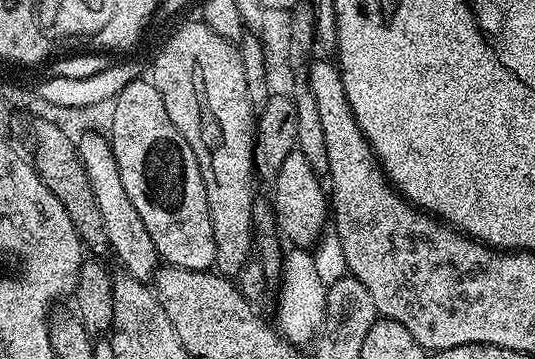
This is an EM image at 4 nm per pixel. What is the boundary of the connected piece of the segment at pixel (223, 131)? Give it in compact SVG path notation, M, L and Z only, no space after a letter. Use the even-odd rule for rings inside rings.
M201 20L187 22L177 27L156 52L149 81L157 88L157 92L161 92L161 100L165 103L165 112L169 112L169 120L173 120L173 128L185 136L185 144L189 144L189 148L193 148L193 156L197 156L213 224L214 269L224 276L235 276L246 264L247 257L251 258L253 254L253 208L257 201L257 195L251 191L257 114L250 104L239 47L213 32L213 28Z

